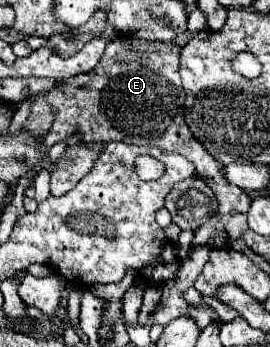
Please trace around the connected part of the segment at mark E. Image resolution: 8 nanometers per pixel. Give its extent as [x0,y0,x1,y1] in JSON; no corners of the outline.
[23,41,251,248]

